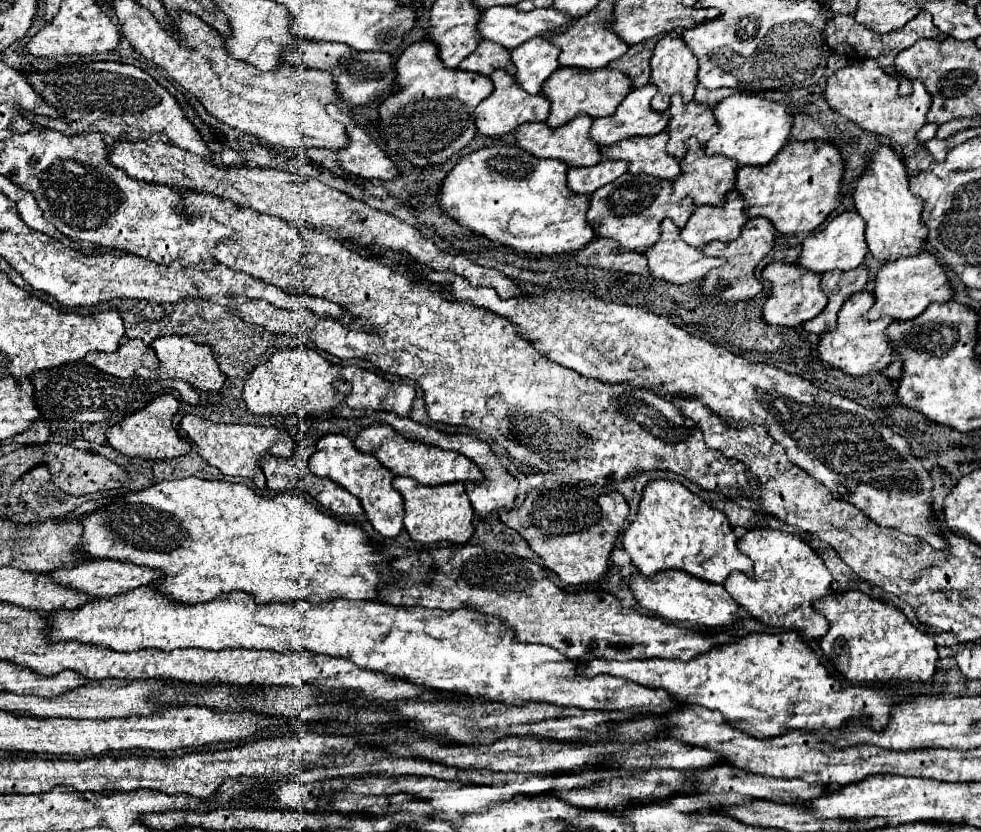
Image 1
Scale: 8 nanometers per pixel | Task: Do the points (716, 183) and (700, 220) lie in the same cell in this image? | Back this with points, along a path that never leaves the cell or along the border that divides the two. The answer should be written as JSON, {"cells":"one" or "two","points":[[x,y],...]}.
{"cells":"two","points":[[695,209],[701,208],[702,206],[723,206],[725,195],[728,192],[731,192],[733,189],[735,189]]}

